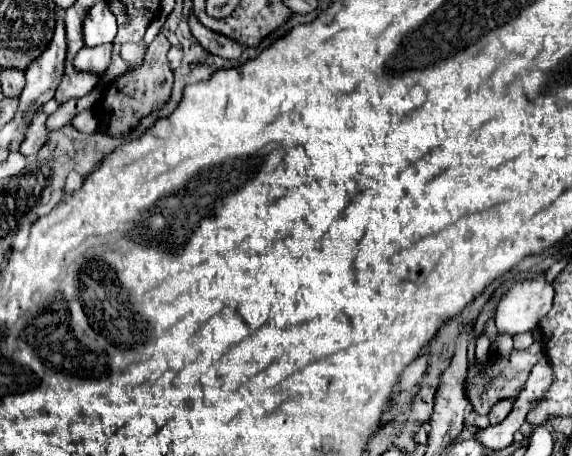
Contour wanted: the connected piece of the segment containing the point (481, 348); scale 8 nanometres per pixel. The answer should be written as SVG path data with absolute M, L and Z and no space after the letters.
M482 334L476 340L476 360L478 362L486 362L488 354L490 354L490 340L486 338L486 334Z

